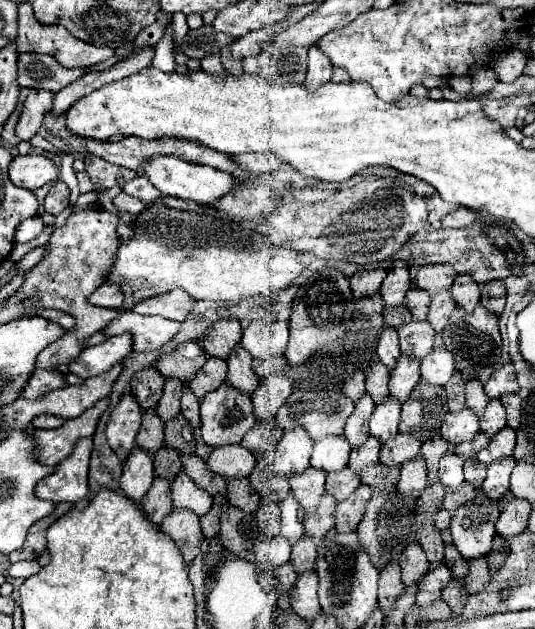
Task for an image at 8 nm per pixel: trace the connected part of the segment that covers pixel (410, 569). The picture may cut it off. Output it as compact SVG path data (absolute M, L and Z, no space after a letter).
M410 543L402 557L400 557L400 567L402 567L402 581L406 587L418 587L420 581L424 579L424 573L428 571L428 559L418 543Z

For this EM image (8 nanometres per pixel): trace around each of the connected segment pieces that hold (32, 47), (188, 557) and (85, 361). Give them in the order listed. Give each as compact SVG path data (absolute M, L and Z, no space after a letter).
M18 3L18 35L16 37L18 53L46 53L52 55L60 65L64 67L90 67L98 65L114 55L110 47L96 47L88 45L60 25L40 25L32 13L32 5L28 3Z
M172 509L160 529L176 543L184 561L190 565L190 561L200 553L200 543L204 539L196 513L188 509Z
M122 333L122 335L106 339L104 343L96 345L96 347L84 349L80 353L80 357L70 363L70 373L78 375L82 379L102 375L130 353L132 353L132 335Z

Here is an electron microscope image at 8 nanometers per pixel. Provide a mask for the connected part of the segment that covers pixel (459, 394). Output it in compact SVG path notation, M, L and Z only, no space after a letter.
M458 371L450 379L450 383L446 385L446 395L448 395L450 411L460 411L460 409L466 407L464 405L464 379L462 379L462 375Z

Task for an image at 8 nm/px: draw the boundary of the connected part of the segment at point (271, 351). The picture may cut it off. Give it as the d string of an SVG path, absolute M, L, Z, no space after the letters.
M252 321L242 335L242 347L258 359L274 359L284 353L288 343L288 321Z

